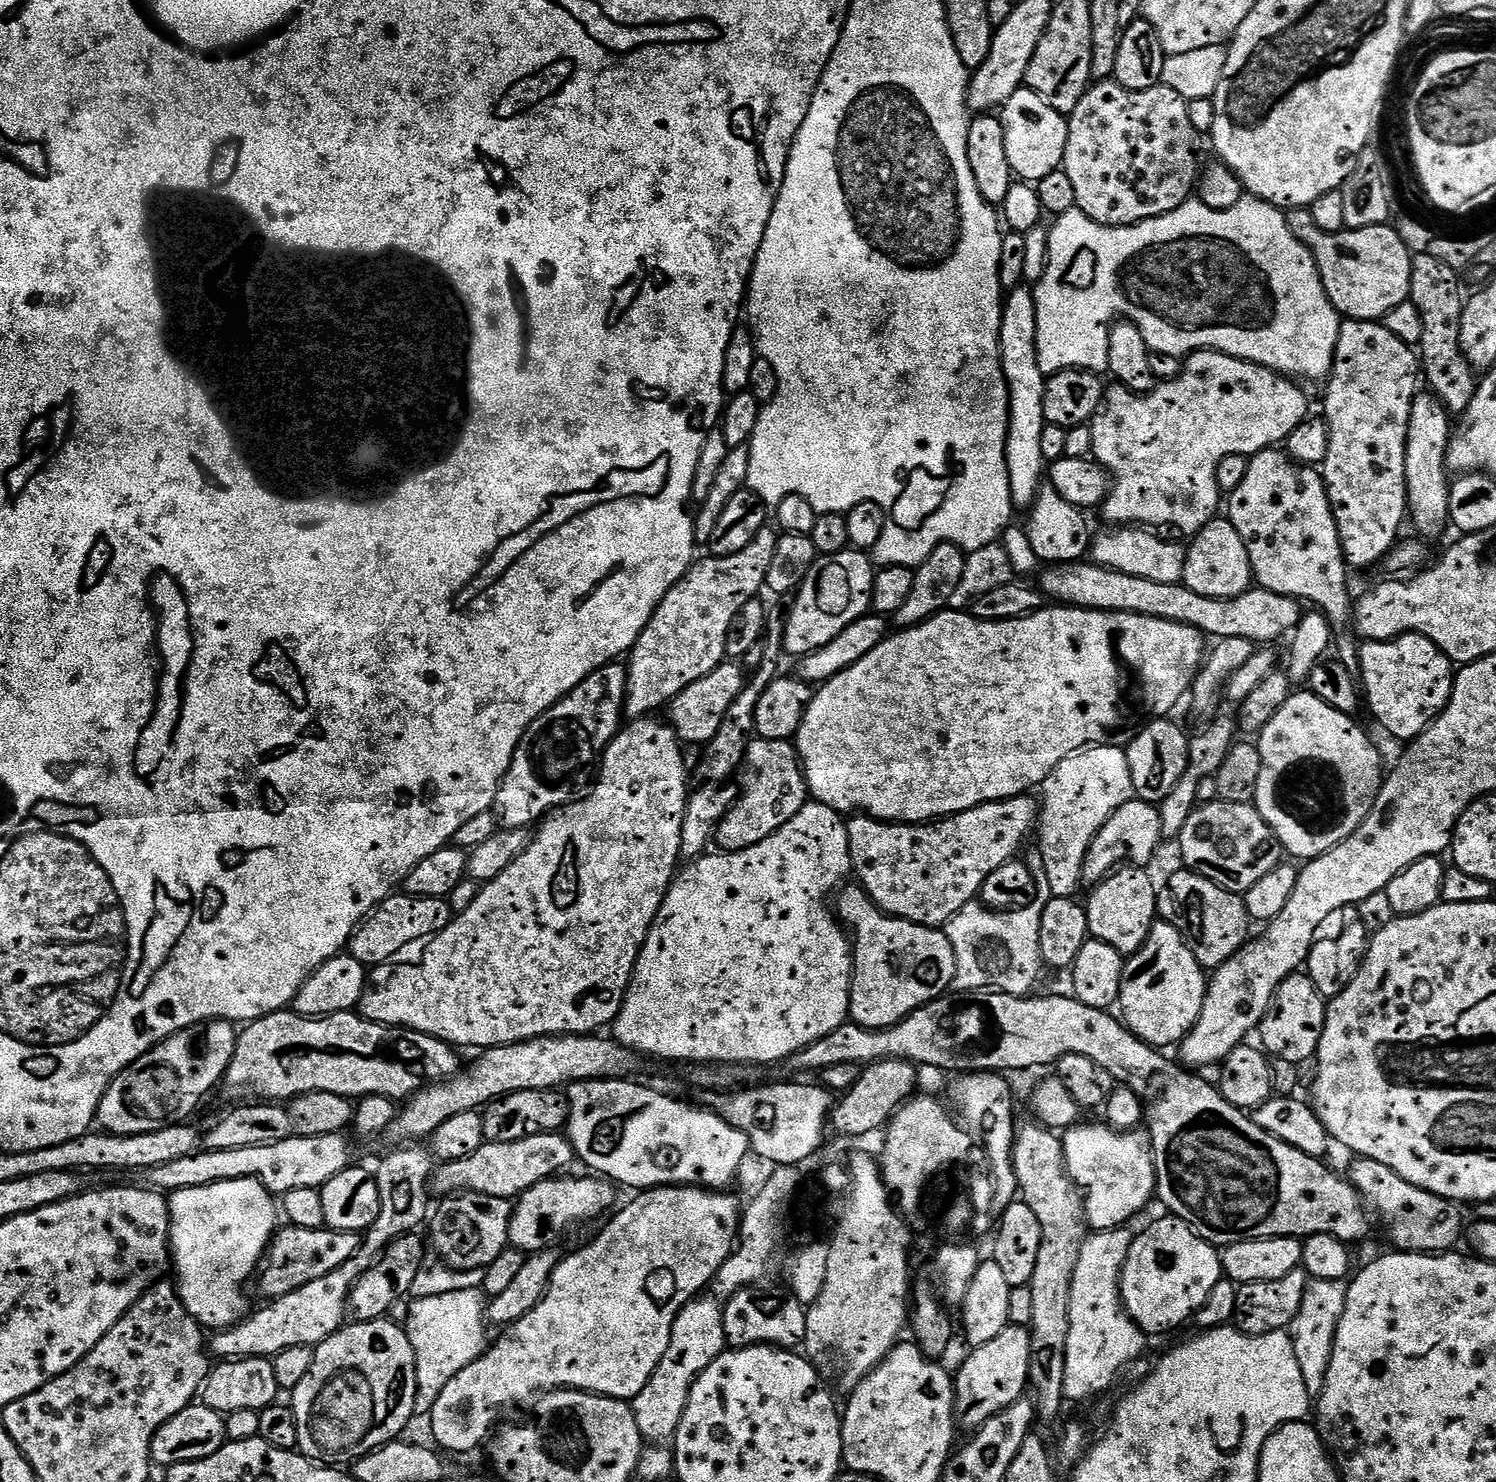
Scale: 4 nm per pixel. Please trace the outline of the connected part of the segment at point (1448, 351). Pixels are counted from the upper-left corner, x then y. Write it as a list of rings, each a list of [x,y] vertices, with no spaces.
[[[1420,250],[1420,253],[1417,251],[1412,257],[1410,299],[1414,306],[1418,306],[1424,326],[1422,342],[1418,345],[1422,376],[1430,391],[1452,414],[1467,411],[1470,402],[1476,397],[1478,383],[1477,373],[1465,358],[1460,341],[1460,319],[1466,303],[1466,292],[1460,289],[1460,278],[1459,271],[1438,261],[1426,250]]]

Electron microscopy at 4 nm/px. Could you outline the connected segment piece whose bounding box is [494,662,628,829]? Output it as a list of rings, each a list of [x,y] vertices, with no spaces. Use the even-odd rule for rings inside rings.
[[[620,662],[607,664],[594,670],[594,674],[590,674],[581,684],[574,686],[574,690],[566,693],[557,704],[550,706],[529,726],[526,734],[522,734],[514,750],[514,758],[502,778],[500,789],[496,792],[494,811],[504,828],[531,829],[539,825],[549,812],[576,803],[581,793],[593,783],[598,765],[604,759],[604,752],[622,727],[624,699],[627,693],[627,667]]]

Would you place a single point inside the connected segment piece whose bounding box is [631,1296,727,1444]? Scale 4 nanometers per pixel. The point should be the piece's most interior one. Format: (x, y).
(698, 1336)

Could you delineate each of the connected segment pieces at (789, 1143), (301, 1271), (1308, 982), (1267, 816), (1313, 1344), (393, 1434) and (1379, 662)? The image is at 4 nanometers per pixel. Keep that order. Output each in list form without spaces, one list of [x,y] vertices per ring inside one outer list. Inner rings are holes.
[[[768,1084],[765,1088],[761,1086],[748,1086],[743,1090],[733,1091],[731,1094],[712,1094],[707,1097],[706,1104],[711,1111],[716,1112],[726,1122],[730,1122],[730,1126],[734,1126],[738,1130],[742,1130],[742,1134],[748,1136],[748,1146],[753,1153],[756,1152],[764,1160],[769,1160],[772,1166],[800,1166],[803,1165],[803,1160],[808,1160],[820,1147],[824,1144],[824,1131],[827,1133],[830,1128],[830,1113],[834,1107],[833,1093],[829,1092],[827,1088],[823,1086],[817,1086],[815,1088],[812,1084]]]
[[[327,1226],[314,1230],[281,1227],[273,1236],[266,1259],[258,1272],[260,1292],[268,1296],[264,1298],[275,1298],[306,1286],[306,1282],[315,1282],[316,1279],[330,1274],[330,1270],[338,1270],[342,1262],[350,1262],[361,1243],[362,1236],[359,1232],[334,1232]]]
[[[1307,974],[1287,976],[1278,986],[1258,1029],[1263,1051],[1269,1057],[1297,1066],[1303,1065],[1303,1060],[1311,1061],[1320,1045],[1327,1013],[1326,997]]]
[[[1296,690],[1289,696],[1288,701],[1282,706],[1282,710],[1278,710],[1278,714],[1274,714],[1274,718],[1270,718],[1268,725],[1258,734],[1258,747],[1262,754],[1262,775],[1258,778],[1258,790],[1256,791],[1254,807],[1261,818],[1272,828],[1272,833],[1280,839],[1281,849],[1287,855],[1289,852],[1290,855],[1297,856],[1297,858],[1292,857],[1297,861],[1314,860],[1317,856],[1326,854],[1334,846],[1341,844],[1346,838],[1350,838],[1354,834],[1354,830],[1358,830],[1364,819],[1368,817],[1372,809],[1372,803],[1375,802],[1376,795],[1380,793],[1382,783],[1380,752],[1372,745],[1371,738],[1356,723],[1357,721],[1353,717],[1347,716],[1345,712],[1340,712],[1334,706],[1326,706],[1326,702],[1322,702],[1322,698],[1315,696],[1311,690]]]
[[[1312,1280],[1292,1323],[1290,1335],[1294,1342],[1294,1358],[1298,1358],[1302,1382],[1306,1382],[1309,1397],[1318,1398],[1326,1386],[1326,1370],[1330,1370],[1334,1338],[1340,1325],[1342,1310],[1346,1310],[1347,1293],[1345,1281]]]
[[[390,1321],[352,1322],[315,1345],[310,1374],[290,1392],[290,1407],[298,1422],[296,1448],[301,1456],[325,1466],[351,1466],[376,1448],[405,1435],[404,1427],[416,1412],[416,1355],[407,1331]]]
[[[1397,636],[1394,640],[1373,640],[1363,645],[1364,649],[1360,652],[1360,668],[1364,671],[1364,680],[1362,676],[1362,692],[1366,697],[1366,708],[1372,711],[1372,716],[1393,736],[1396,740],[1404,740],[1403,742],[1411,742],[1417,740],[1430,727],[1439,716],[1444,713],[1444,708],[1448,704],[1448,699],[1452,697],[1452,682],[1454,679],[1454,665],[1449,660],[1447,654],[1442,650],[1438,650],[1438,646],[1434,646],[1434,642],[1430,642],[1424,636]]]

